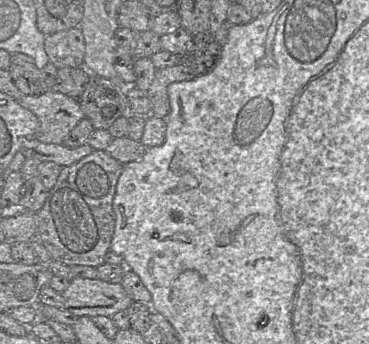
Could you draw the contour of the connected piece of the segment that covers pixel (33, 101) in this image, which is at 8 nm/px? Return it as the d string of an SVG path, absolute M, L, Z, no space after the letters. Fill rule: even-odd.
M57 91L24 95L19 103L39 120L39 130L34 138L46 144L63 145L70 132L85 117L78 99Z

